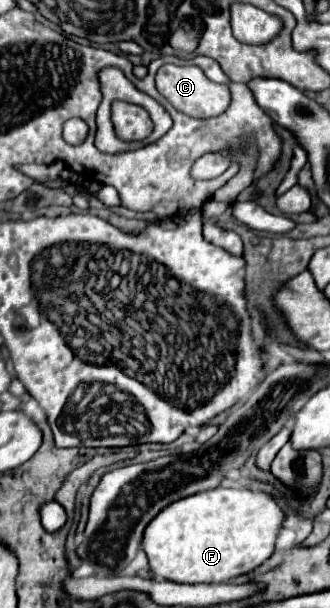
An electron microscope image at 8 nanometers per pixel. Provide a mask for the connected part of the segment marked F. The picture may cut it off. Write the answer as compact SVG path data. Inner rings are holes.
M216 488L174 502L146 528L144 550L154 576L182 584L226 582L258 568L276 550L286 512L274 496L254 490Z

